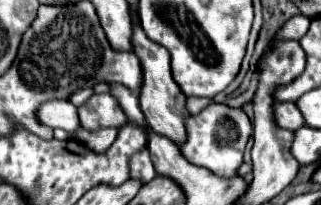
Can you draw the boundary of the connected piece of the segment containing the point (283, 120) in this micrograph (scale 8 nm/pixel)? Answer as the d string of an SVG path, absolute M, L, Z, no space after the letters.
M274 103L274 121L282 129L290 129L290 131L296 131L304 125L302 113L294 103Z

